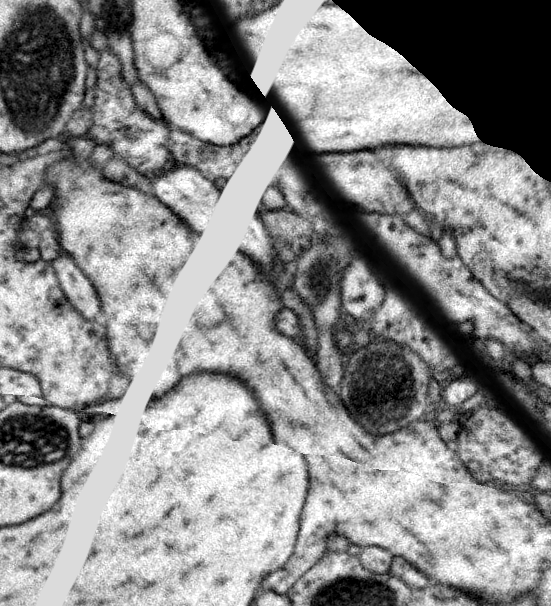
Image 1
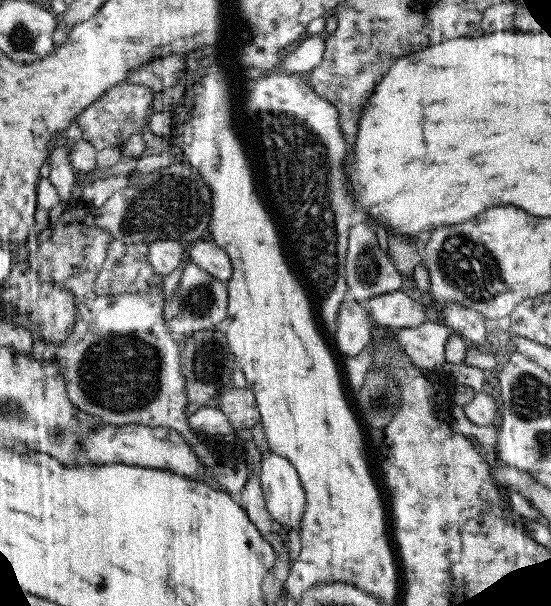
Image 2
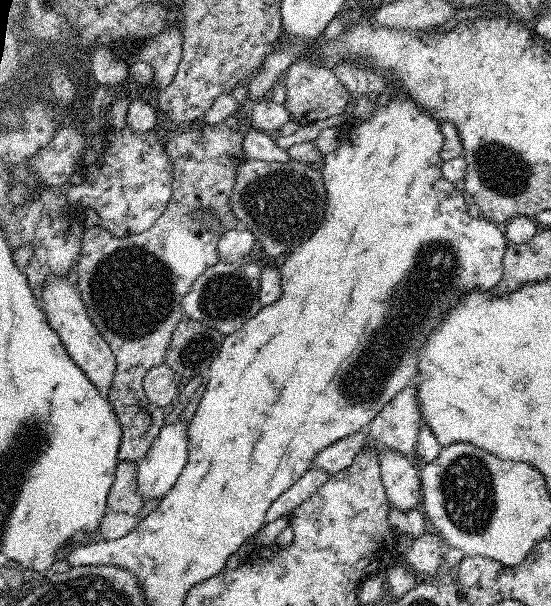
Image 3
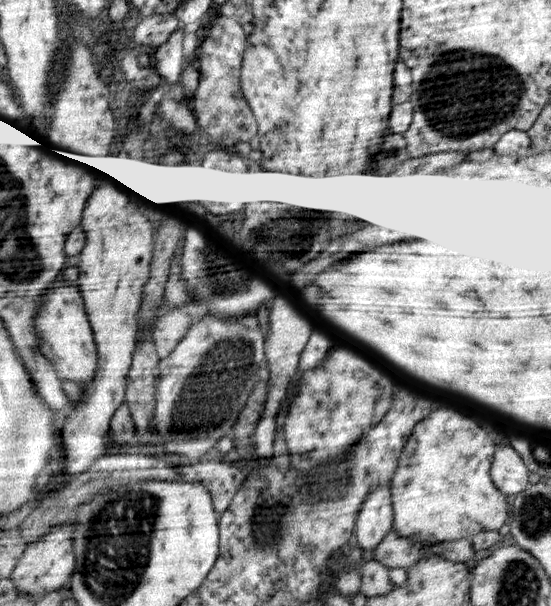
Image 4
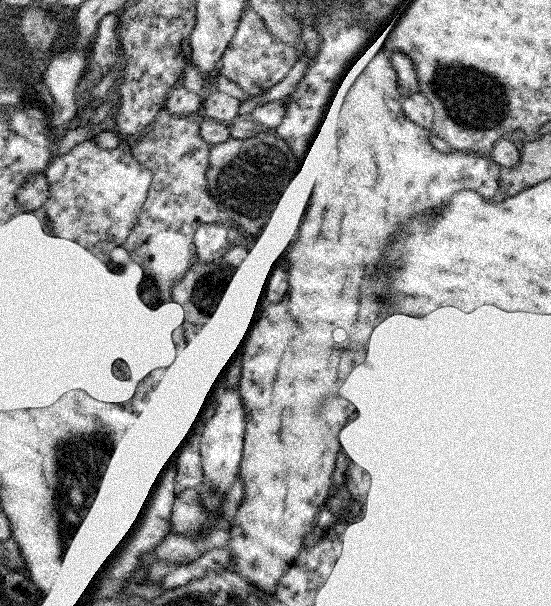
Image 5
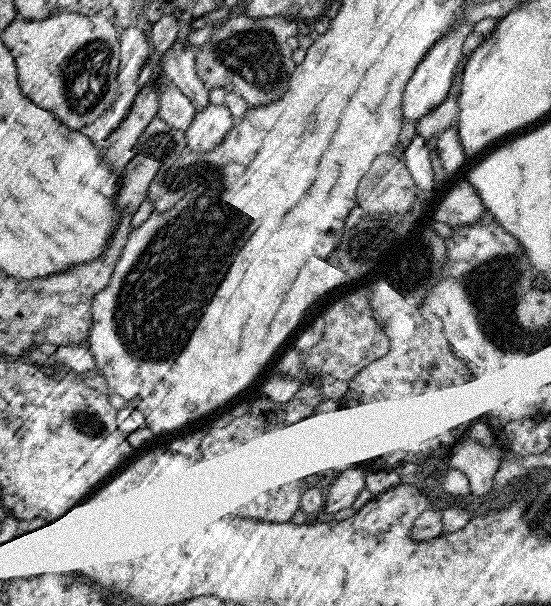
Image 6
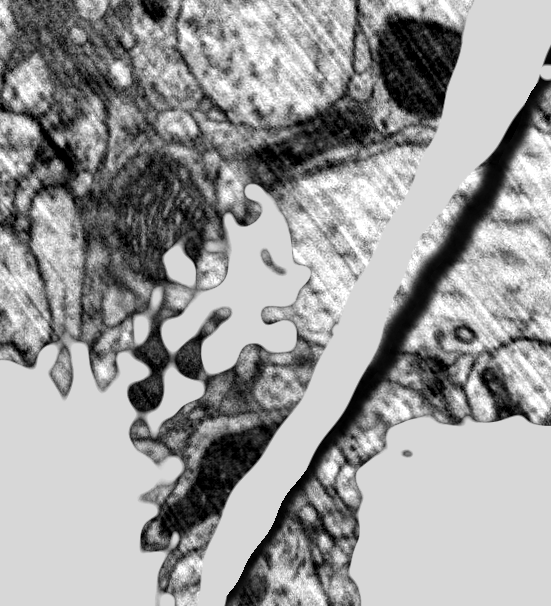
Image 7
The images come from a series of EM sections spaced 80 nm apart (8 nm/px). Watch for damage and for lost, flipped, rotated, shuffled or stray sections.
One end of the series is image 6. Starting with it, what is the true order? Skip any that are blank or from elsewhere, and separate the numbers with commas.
6, 2, 3, 5, 1, 4, 7

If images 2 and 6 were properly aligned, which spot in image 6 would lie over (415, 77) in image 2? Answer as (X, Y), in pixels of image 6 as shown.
(20, 266)

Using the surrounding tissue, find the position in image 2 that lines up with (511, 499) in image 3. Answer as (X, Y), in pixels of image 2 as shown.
(504, 246)

